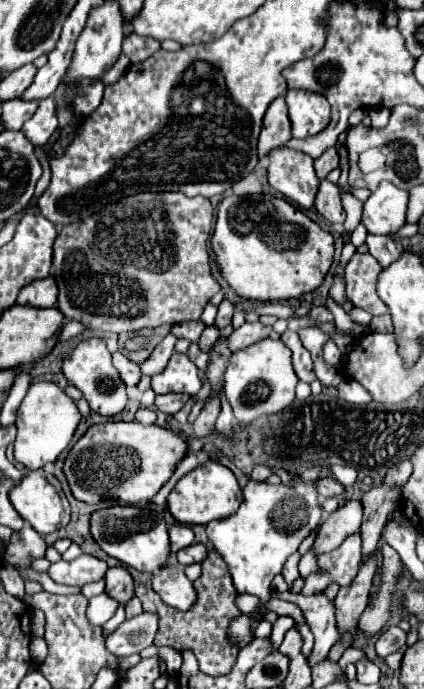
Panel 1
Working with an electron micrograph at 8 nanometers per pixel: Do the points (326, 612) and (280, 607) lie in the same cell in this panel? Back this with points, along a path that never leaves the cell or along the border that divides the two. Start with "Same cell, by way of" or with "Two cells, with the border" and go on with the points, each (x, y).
Two cells, with the border (271, 598), (289, 601), (298, 605), (302, 610), (304, 617), (306, 618), (307, 625)

